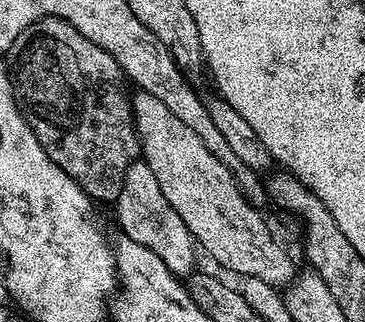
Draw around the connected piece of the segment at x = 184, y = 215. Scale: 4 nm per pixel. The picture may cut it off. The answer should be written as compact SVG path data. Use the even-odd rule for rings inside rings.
M137 90L132 95L133 103L133 123L137 129L137 139L141 145L140 157L155 172L155 180L159 180L159 188L163 196L167 196L167 204L179 212L179 220L187 224L191 232L194 243L202 251L205 250L222 266L225 270L237 274L241 278L247 276L259 276L266 284L271 284L278 288L289 286L295 277L293 270L293 258L273 239L273 230L265 223L265 218L260 214L261 210L256 205L249 202L247 196L240 190L236 182L236 176L229 170L222 160L211 154L210 149L199 140L187 124L180 120L163 105L163 100L159 96L151 96L147 92Z

